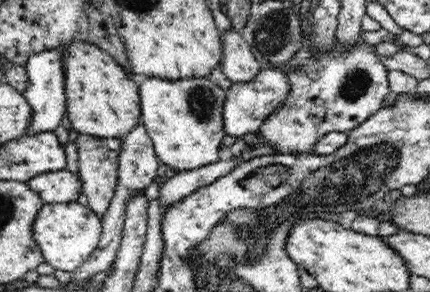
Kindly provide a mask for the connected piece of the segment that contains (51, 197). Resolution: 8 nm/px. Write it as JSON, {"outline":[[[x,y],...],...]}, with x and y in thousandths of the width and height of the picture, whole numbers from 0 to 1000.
{"outline":[[[158,579],[107,586],[60,627],[95,671],[100,699],[172,692],[191,661],[186,603]]]}

